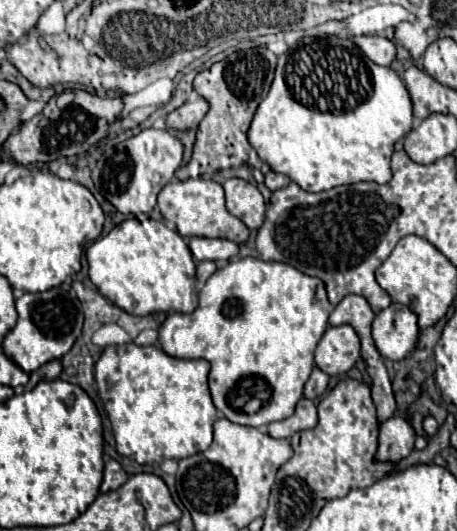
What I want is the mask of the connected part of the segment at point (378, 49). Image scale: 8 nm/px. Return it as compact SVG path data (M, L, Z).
M352 36L352 42L376 64L390 66L396 58L396 46L388 38L382 36Z

